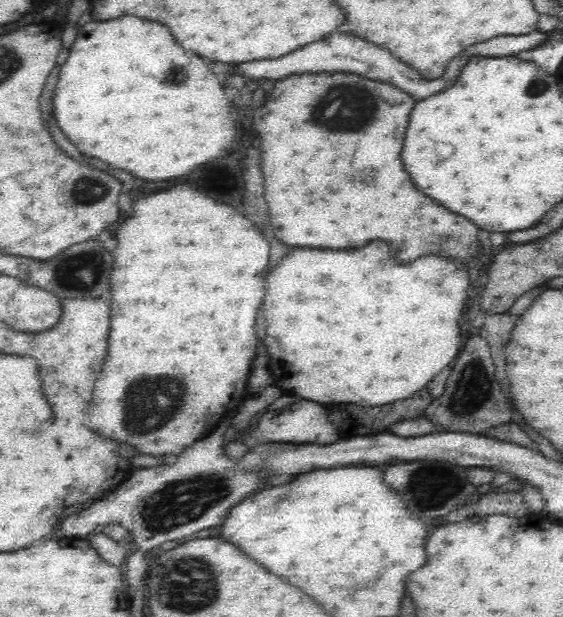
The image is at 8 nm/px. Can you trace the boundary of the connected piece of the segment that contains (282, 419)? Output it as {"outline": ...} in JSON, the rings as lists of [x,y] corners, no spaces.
{"outline":[[[297,399],[291,405],[285,405],[282,409],[264,411],[265,415],[261,417],[259,427],[245,437],[245,445],[247,448],[253,447],[260,443],[296,443],[296,444],[315,444],[329,445],[336,442],[338,432],[329,423],[328,415],[325,415],[325,409],[319,407],[313,401],[307,399]]]}

